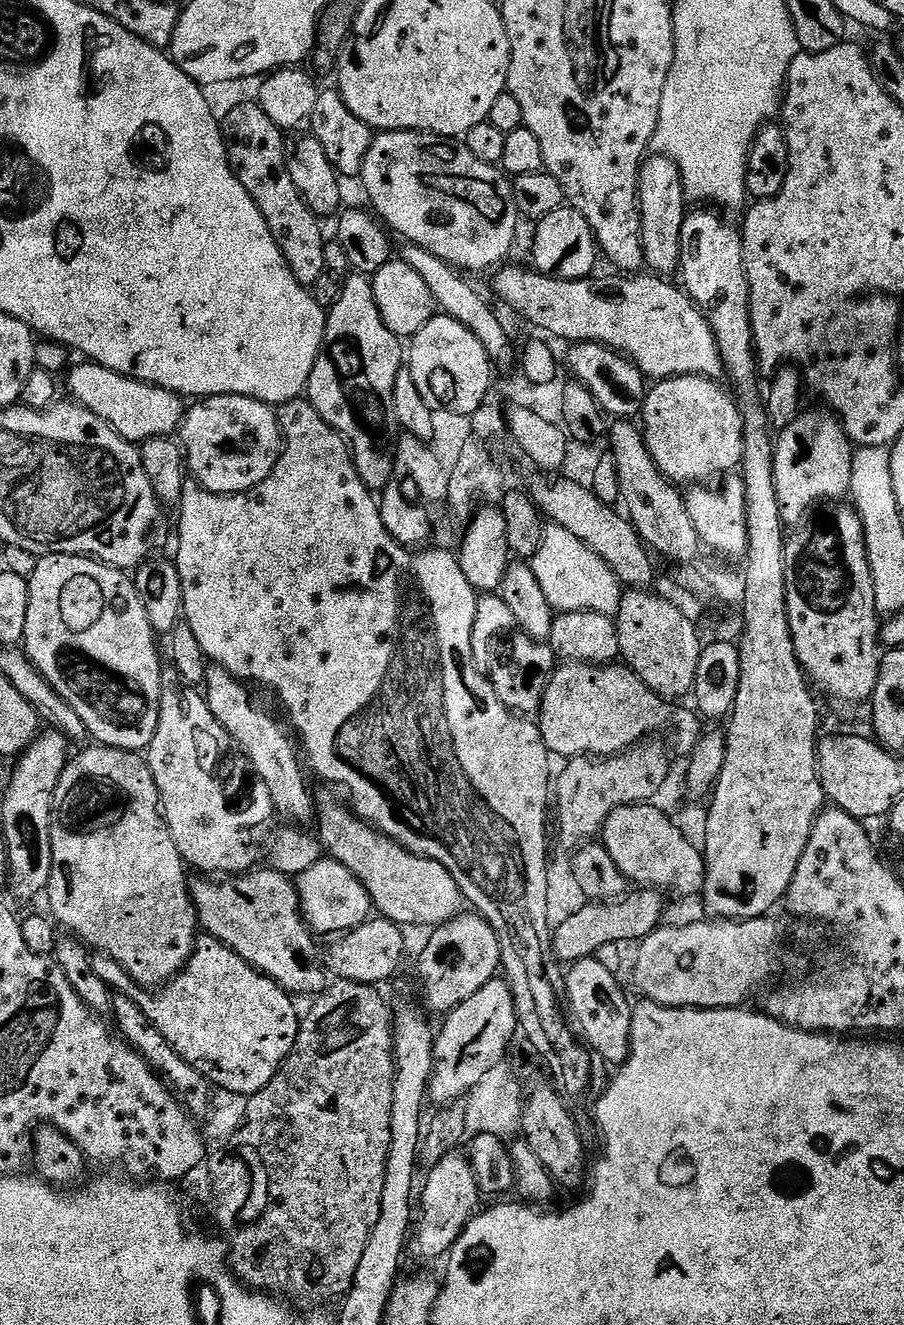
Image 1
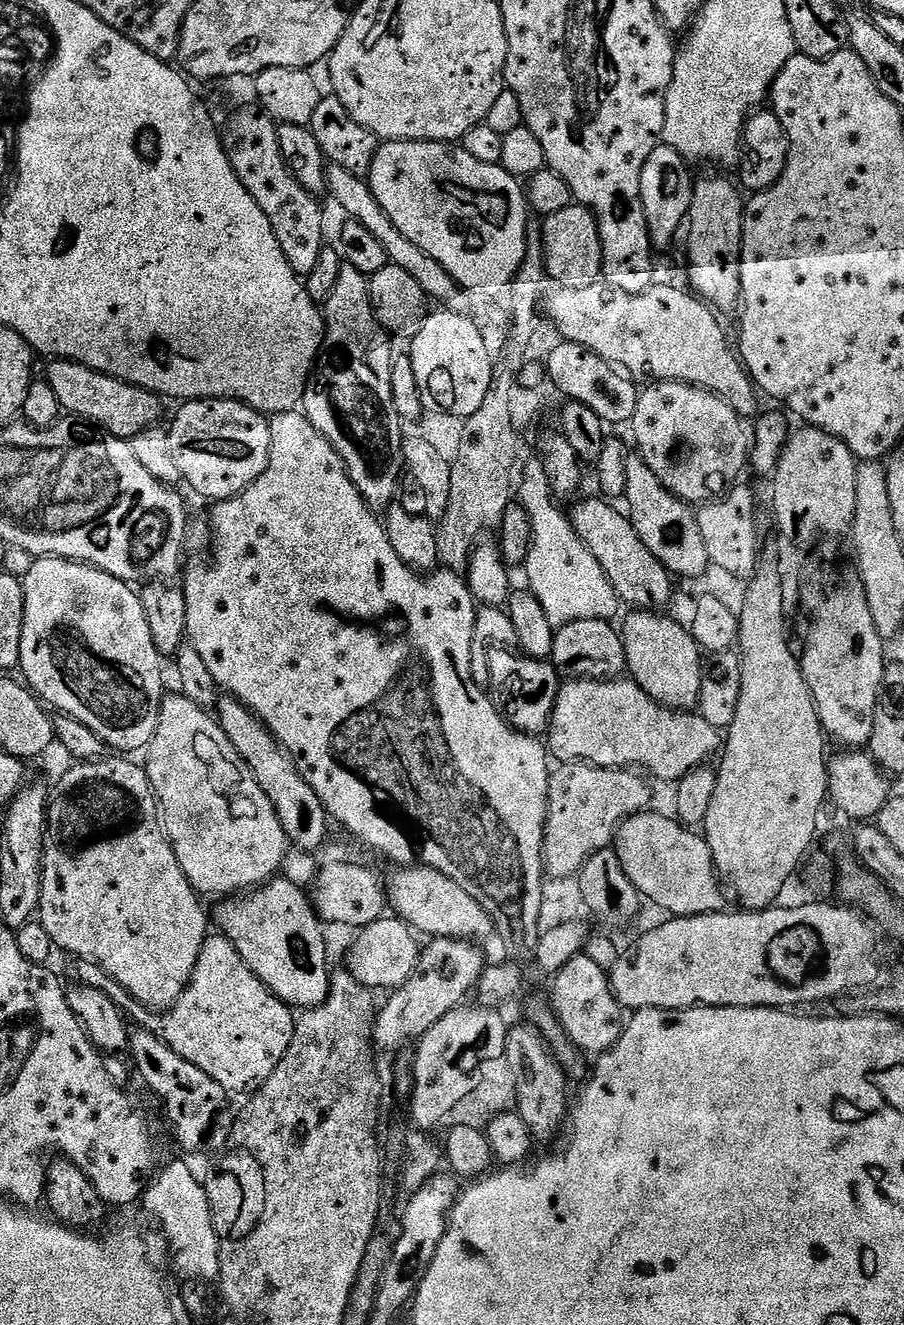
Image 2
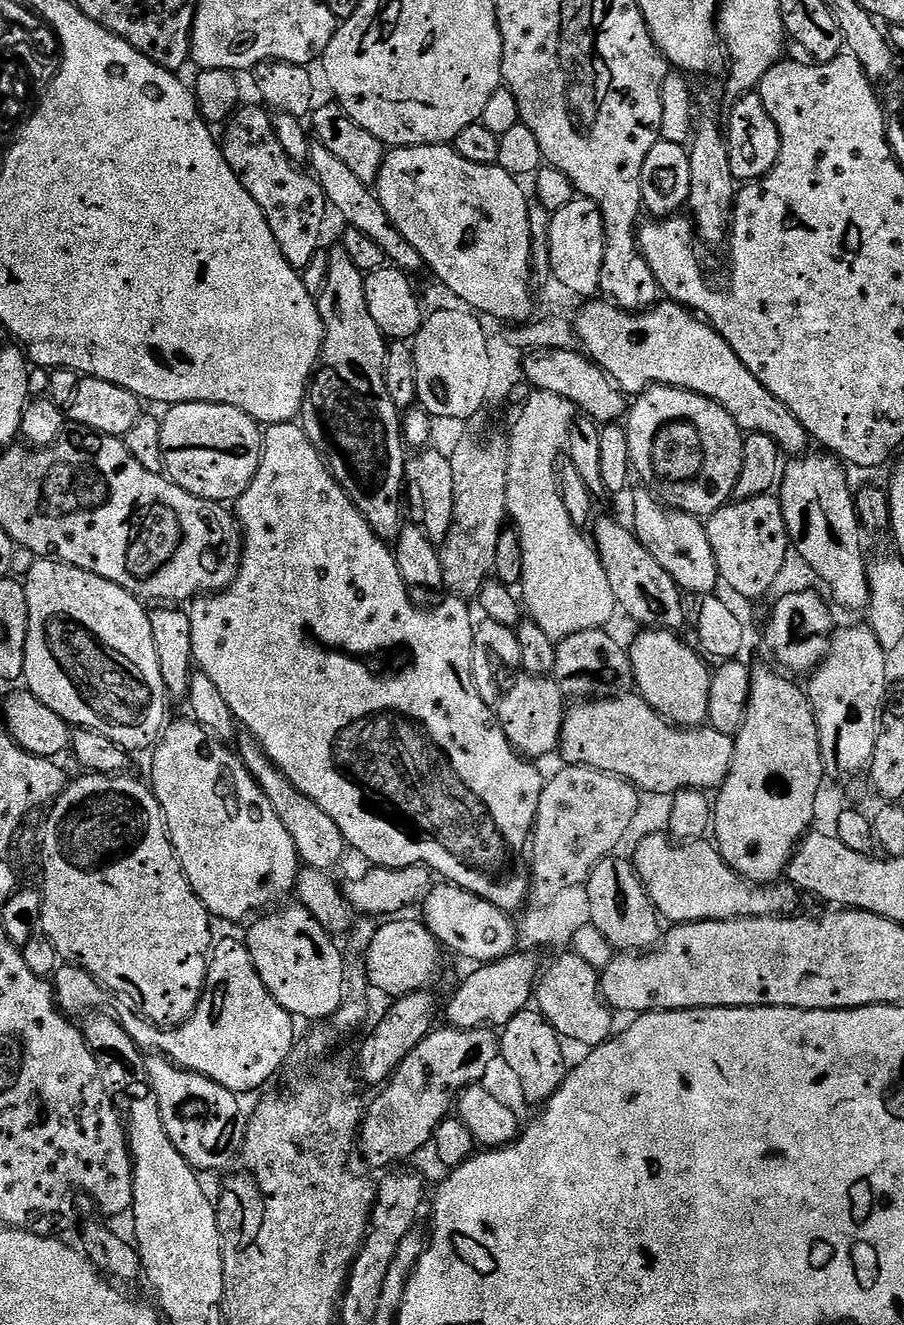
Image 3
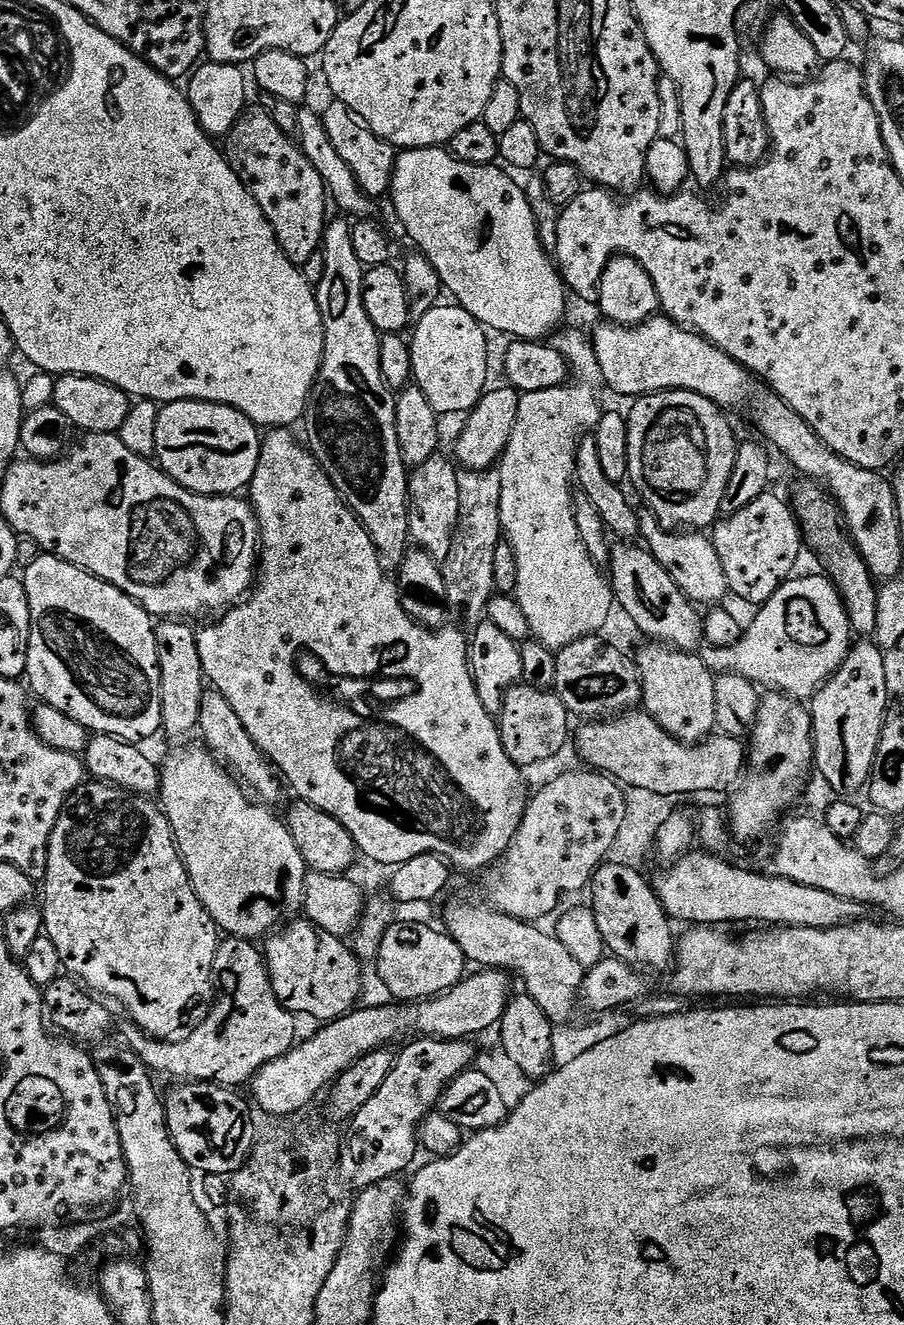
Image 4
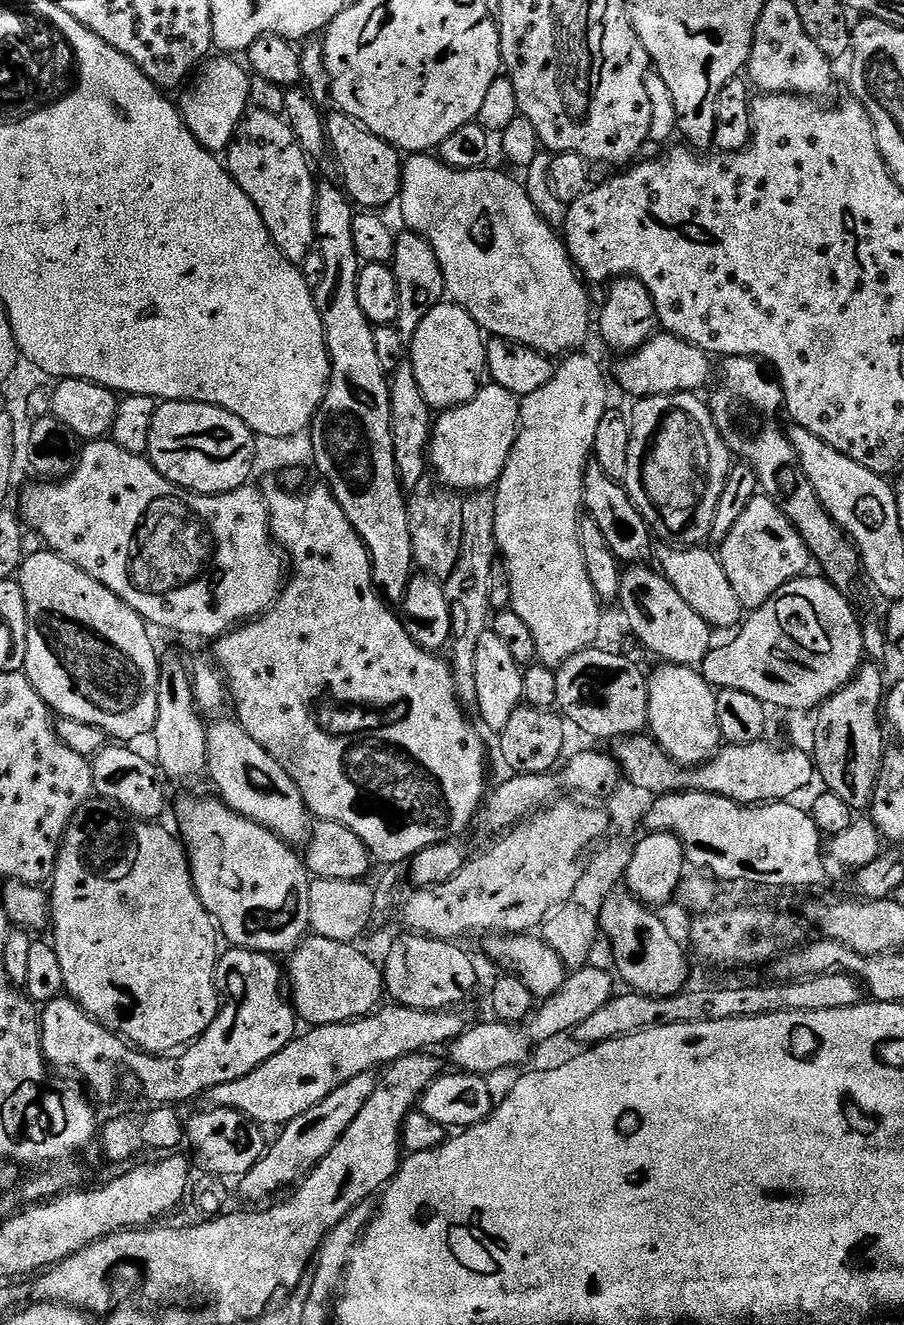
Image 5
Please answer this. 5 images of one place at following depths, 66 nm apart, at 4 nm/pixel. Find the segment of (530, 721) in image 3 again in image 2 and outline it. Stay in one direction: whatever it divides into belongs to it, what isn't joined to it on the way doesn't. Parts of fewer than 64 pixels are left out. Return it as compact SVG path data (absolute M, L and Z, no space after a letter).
M496 650L490 656L490 695L512 729L539 737L547 733L562 677L548 660L536 660L516 650Z

